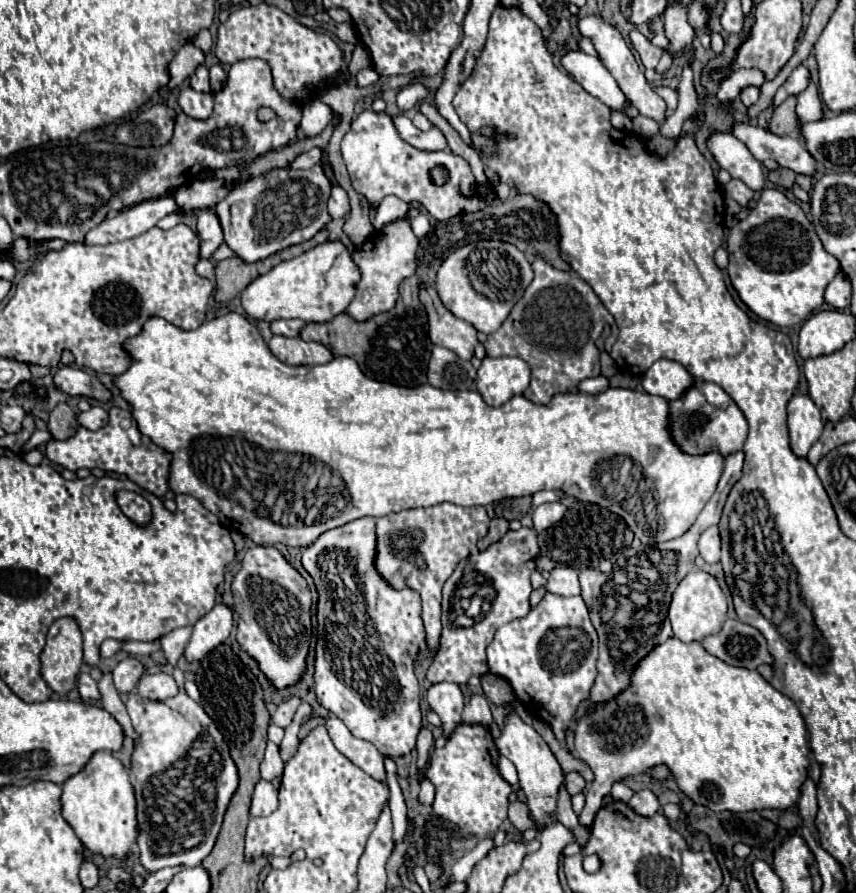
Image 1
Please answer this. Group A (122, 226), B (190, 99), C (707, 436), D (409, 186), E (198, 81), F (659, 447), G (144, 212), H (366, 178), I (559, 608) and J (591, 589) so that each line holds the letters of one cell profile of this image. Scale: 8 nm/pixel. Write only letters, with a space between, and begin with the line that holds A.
A G
B
C
D H
E
F
I
J

